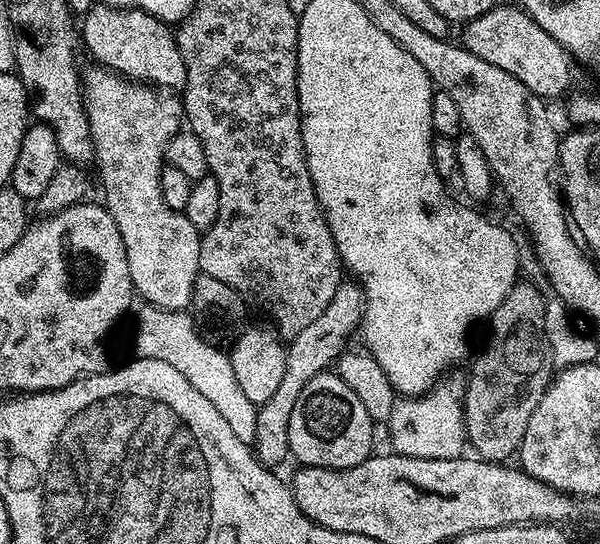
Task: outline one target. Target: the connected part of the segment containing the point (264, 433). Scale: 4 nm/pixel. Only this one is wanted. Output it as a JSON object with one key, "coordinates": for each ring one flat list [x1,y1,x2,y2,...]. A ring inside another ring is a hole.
{"coordinates":[[344,281,339,284,337,293,333,293,333,301,325,305,321,317,317,321,312,321,297,337,293,337,286,344,285,350,285,373,281,377,280,383,277,384,277,390,269,401,258,404,259,412,257,413,257,433,253,450,255,458,263,464,264,467,272,469,278,468,278,463,283,458,291,455,289,449,289,417,293,417,293,408,297,406,297,397,301,397,301,389,313,381,313,377,324,374,327,367,336,362,347,343,351,339,351,334,360,330,363,322,363,289,358,282]]}

